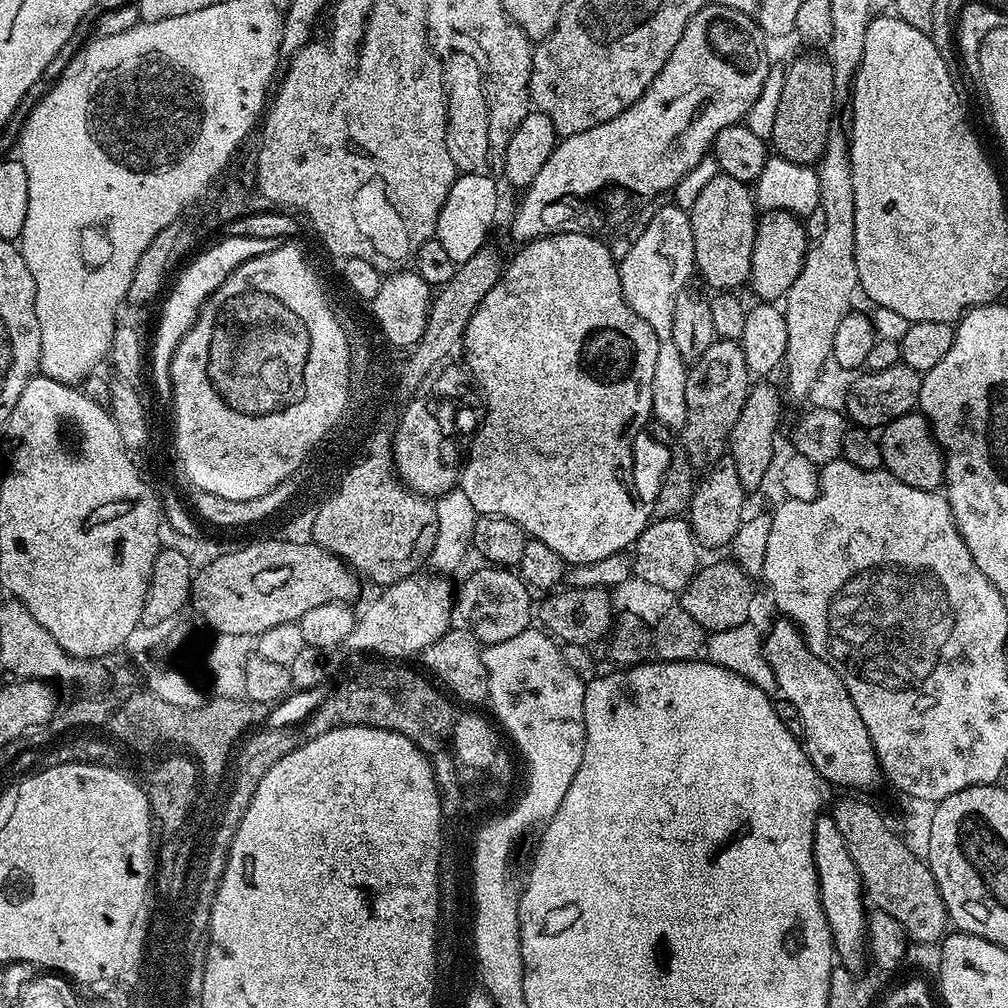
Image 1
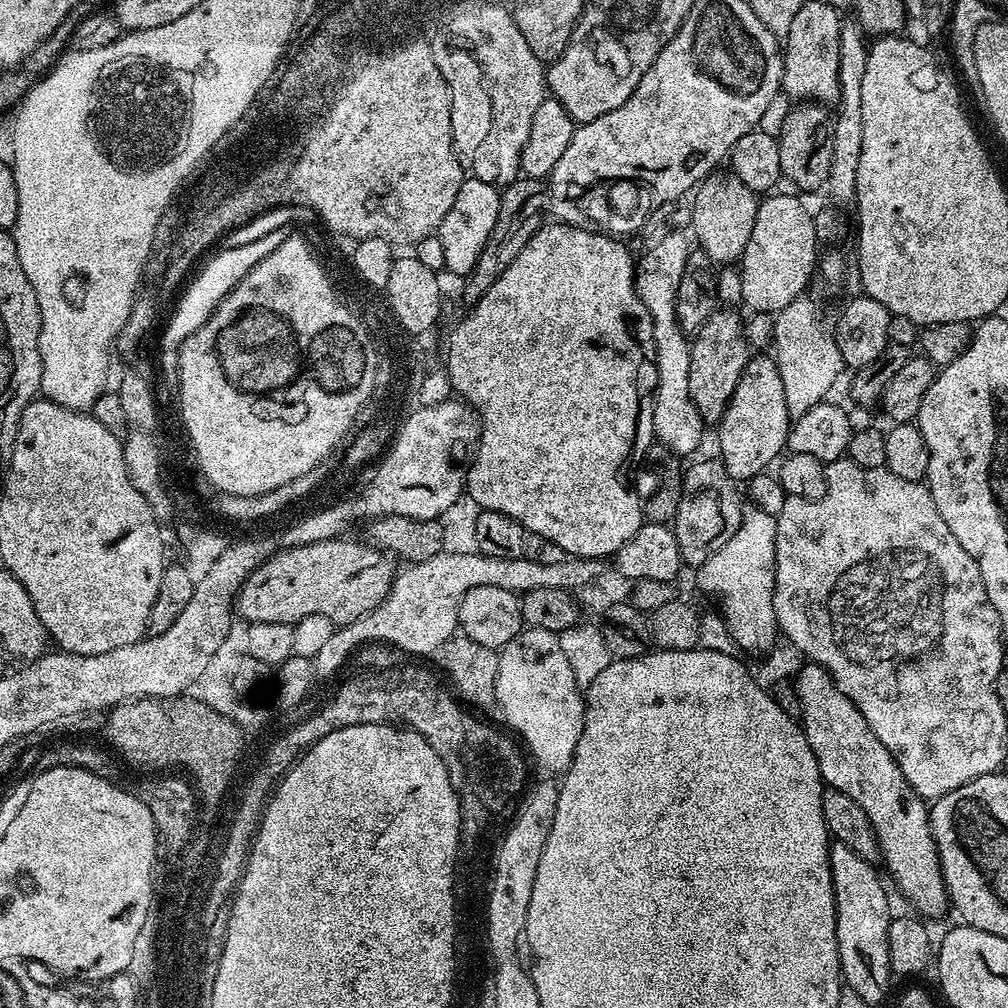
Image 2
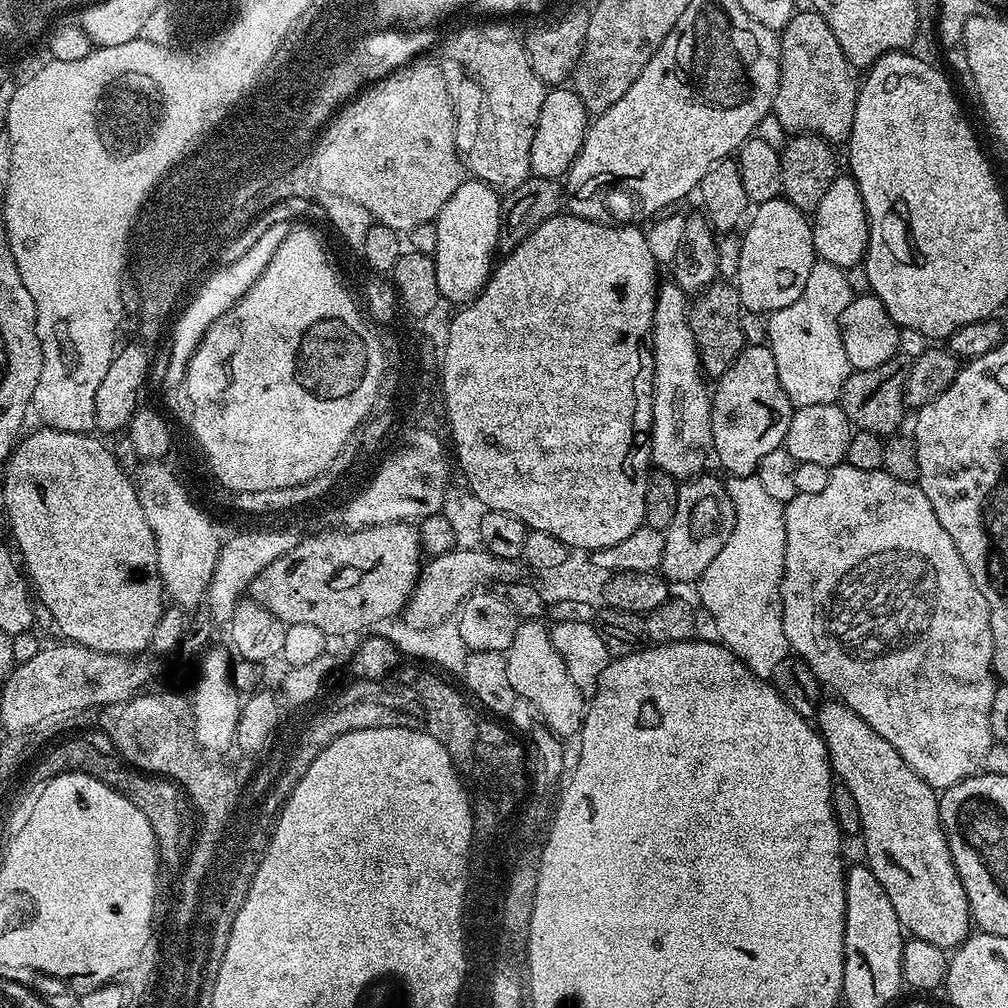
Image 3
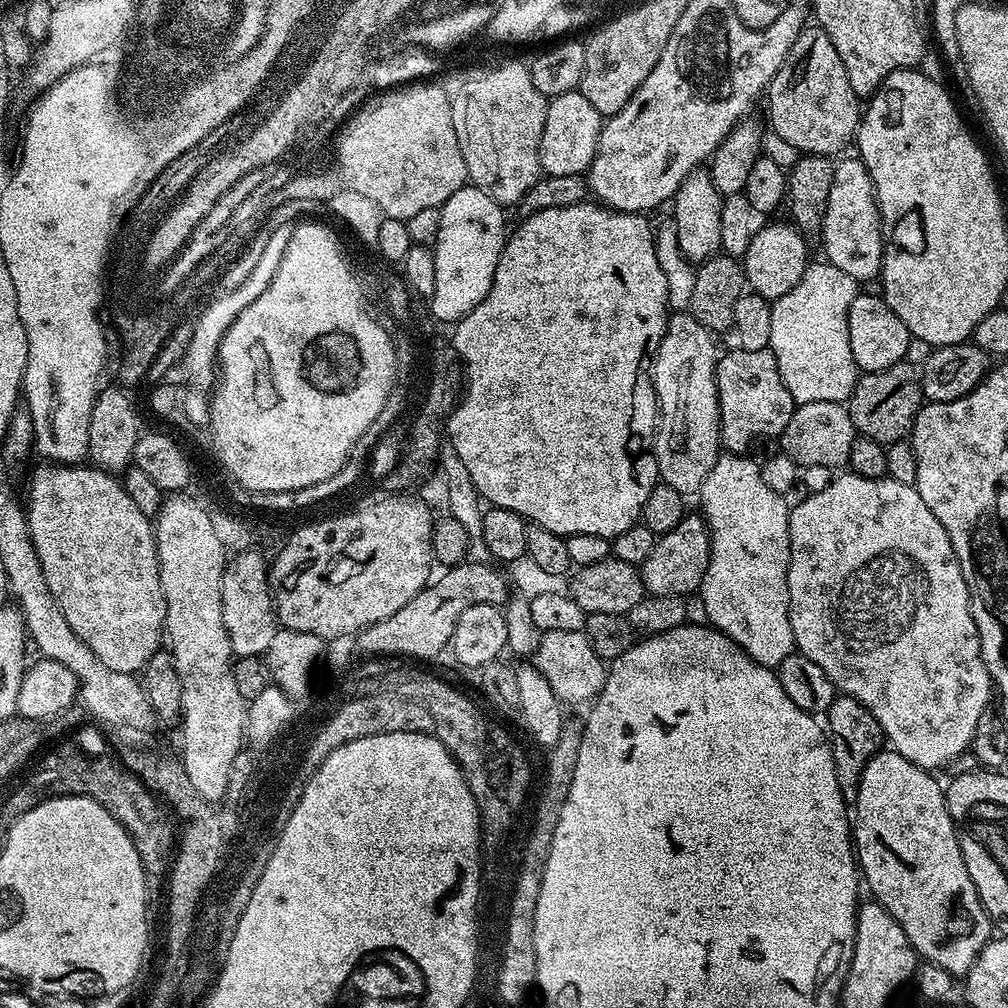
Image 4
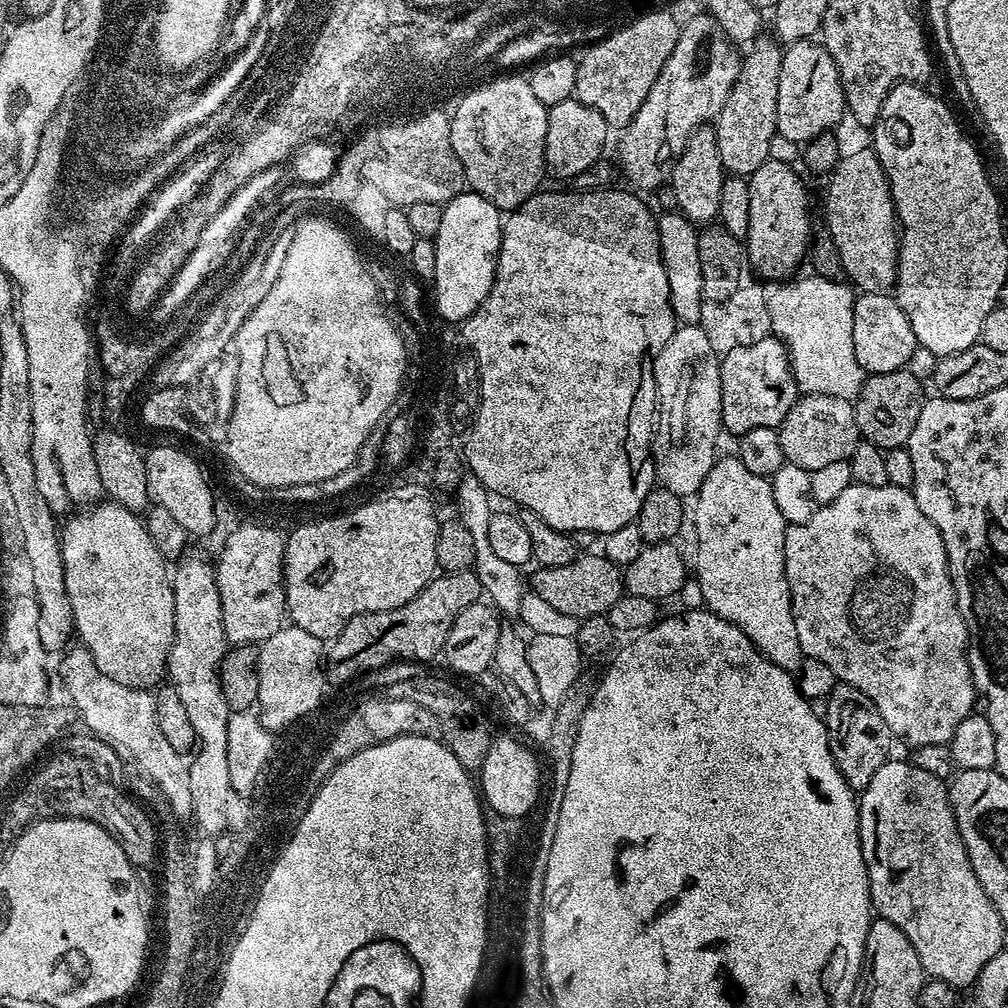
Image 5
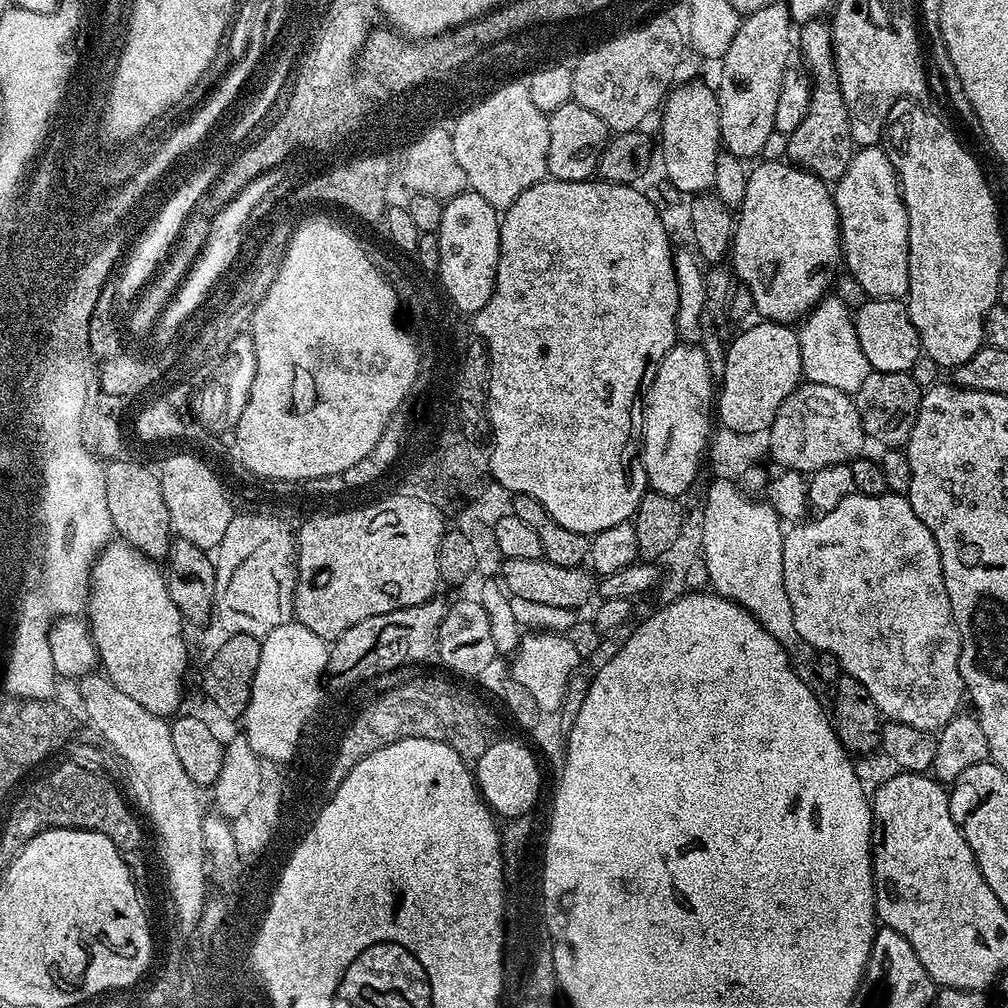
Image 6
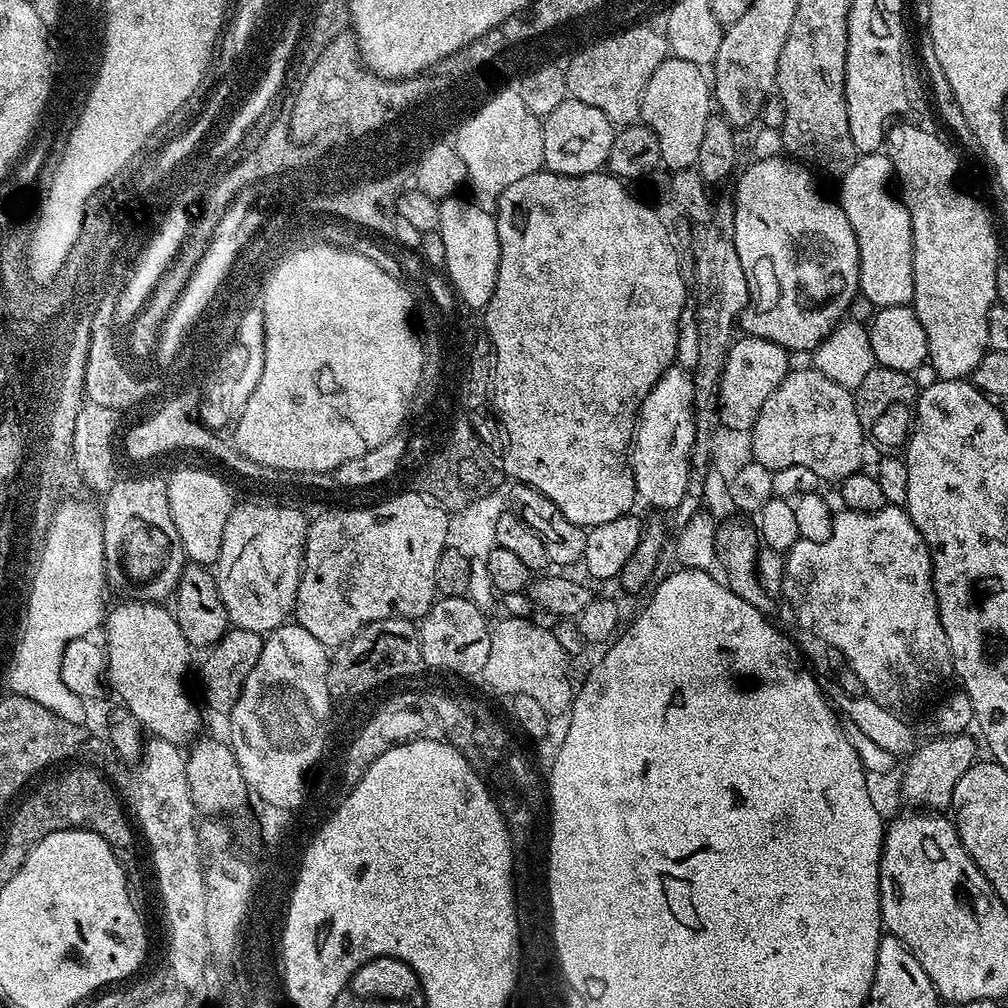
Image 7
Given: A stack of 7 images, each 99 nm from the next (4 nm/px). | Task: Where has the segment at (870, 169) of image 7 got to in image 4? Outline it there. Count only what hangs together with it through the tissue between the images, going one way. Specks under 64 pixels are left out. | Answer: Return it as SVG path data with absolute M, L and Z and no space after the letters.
M859 159L839 161L836 181L830 186L830 202L826 202L824 219L824 252L827 263L838 266L857 282L875 281L884 257L884 231L880 229L880 207L874 202L872 179Z

